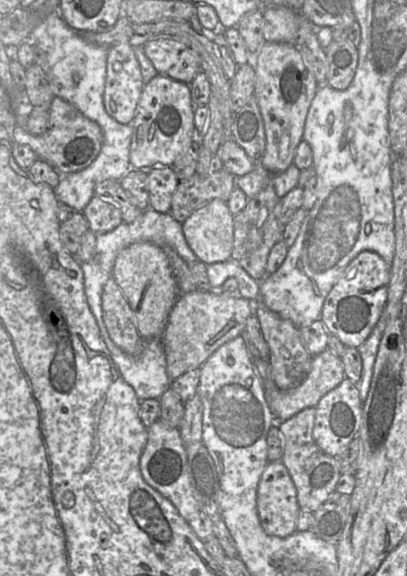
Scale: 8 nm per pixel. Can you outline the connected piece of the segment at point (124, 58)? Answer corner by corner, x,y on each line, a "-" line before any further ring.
129,42
111,46
103,94
107,114
121,124
132,125
144,85
140,64

